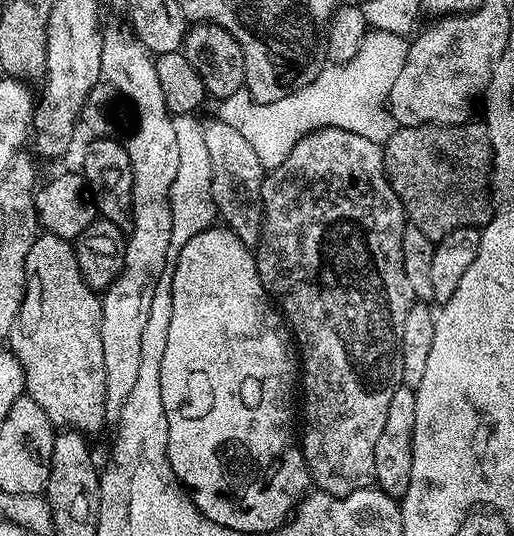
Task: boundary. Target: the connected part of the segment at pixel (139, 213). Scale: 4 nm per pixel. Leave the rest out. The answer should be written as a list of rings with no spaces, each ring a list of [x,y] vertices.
[[[125,27],[122,28],[106,28],[102,34],[102,49],[100,50],[100,66],[105,79],[110,81],[110,85],[117,90],[123,97],[130,99],[130,104],[134,107],[134,133],[131,134],[130,140],[125,141],[128,150],[128,158],[132,162],[132,210],[130,211],[130,223],[128,225],[130,237],[124,240],[122,249],[122,269],[116,279],[111,282],[109,288],[101,293],[102,302],[102,321],[100,322],[100,343],[104,346],[104,402],[106,403],[106,419],[107,421],[117,421],[120,410],[124,406],[124,402],[128,398],[128,394],[132,390],[132,386],[136,384],[136,377],[140,374],[140,342],[144,338],[144,325],[148,322],[148,314],[152,307],[152,298],[156,294],[156,286],[160,282],[162,276],[167,275],[168,261],[172,256],[170,239],[172,238],[172,206],[170,205],[170,191],[172,190],[172,182],[176,182],[176,169],[180,167],[180,146],[176,143],[176,130],[174,129],[174,121],[171,112],[166,109],[164,102],[164,94],[160,91],[160,77],[154,69],[154,56],[146,51],[146,48],[139,40],[134,39],[133,35]]]

